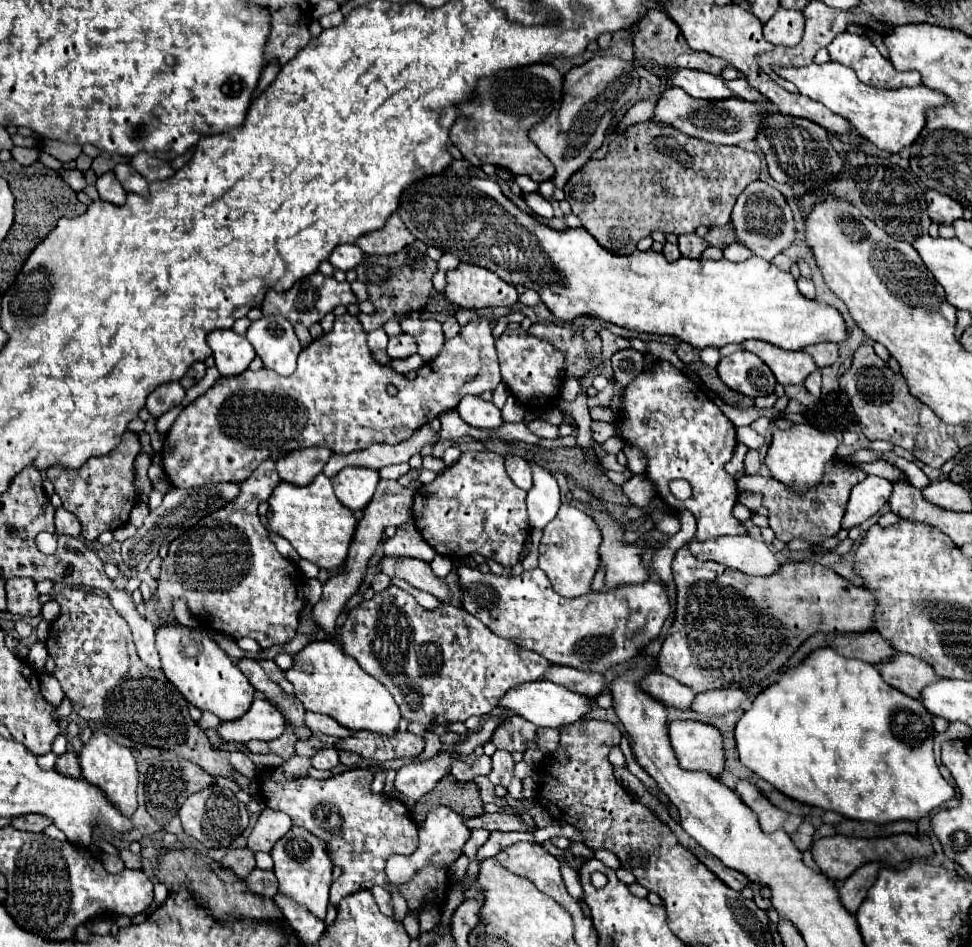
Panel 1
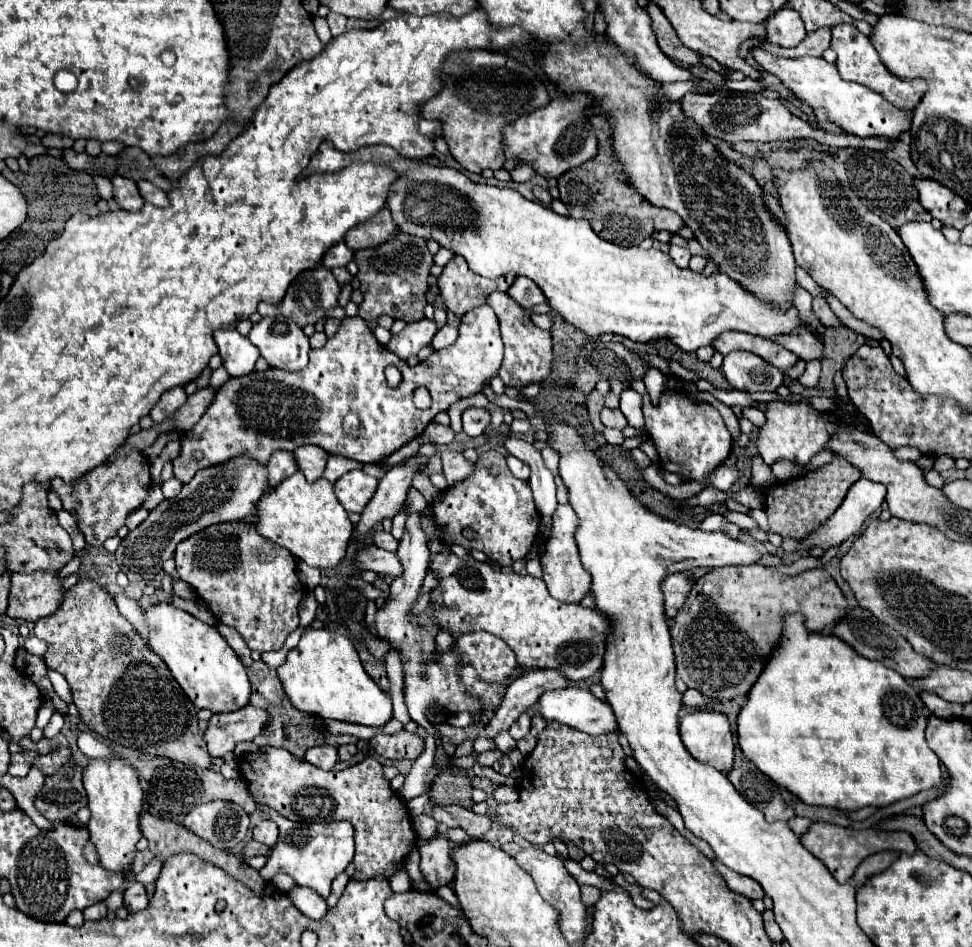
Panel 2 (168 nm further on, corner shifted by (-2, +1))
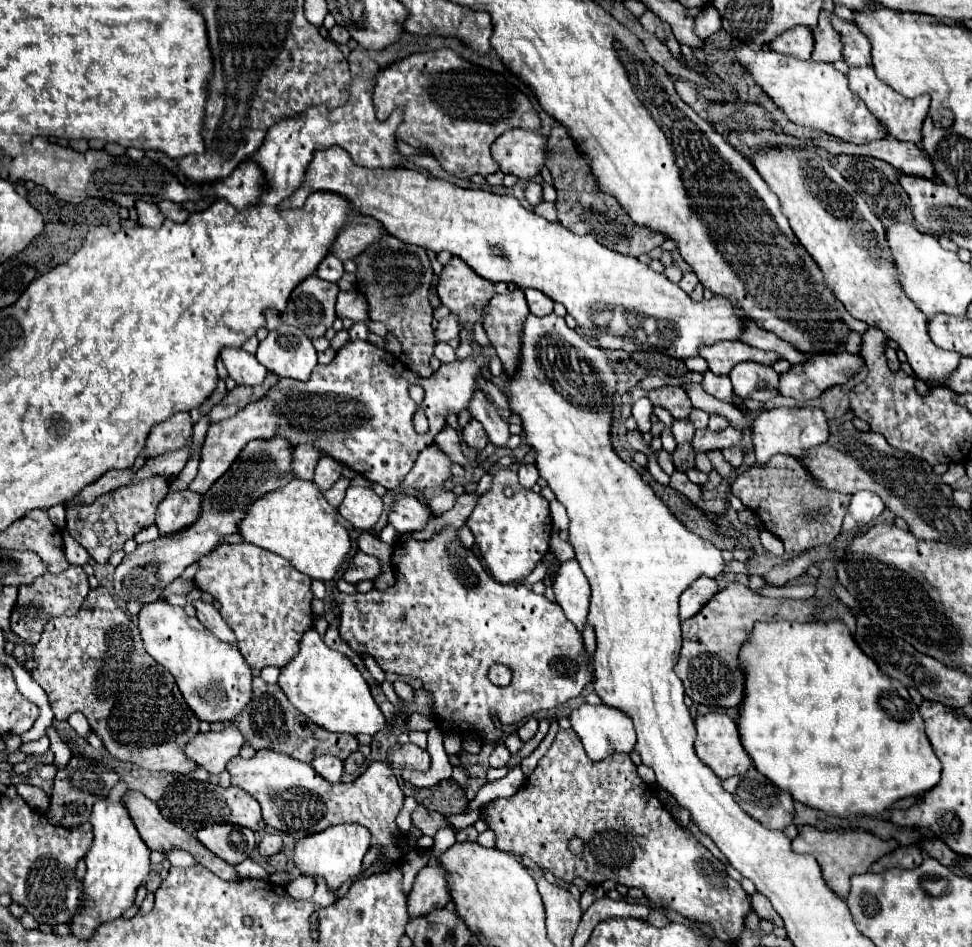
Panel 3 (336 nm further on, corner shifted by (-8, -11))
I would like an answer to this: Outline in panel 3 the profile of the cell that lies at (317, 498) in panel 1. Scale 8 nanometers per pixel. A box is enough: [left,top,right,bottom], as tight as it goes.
[240,479,350,581]

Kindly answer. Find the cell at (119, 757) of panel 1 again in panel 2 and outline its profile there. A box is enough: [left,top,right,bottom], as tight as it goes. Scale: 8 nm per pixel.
[84,757,144,873]

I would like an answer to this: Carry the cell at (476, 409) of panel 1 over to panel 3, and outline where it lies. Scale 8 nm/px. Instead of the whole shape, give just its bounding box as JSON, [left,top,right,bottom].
[462,419,488,451]

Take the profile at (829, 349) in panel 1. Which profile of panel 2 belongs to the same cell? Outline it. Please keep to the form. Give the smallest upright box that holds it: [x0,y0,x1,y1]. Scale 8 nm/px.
[770,327,824,361]

